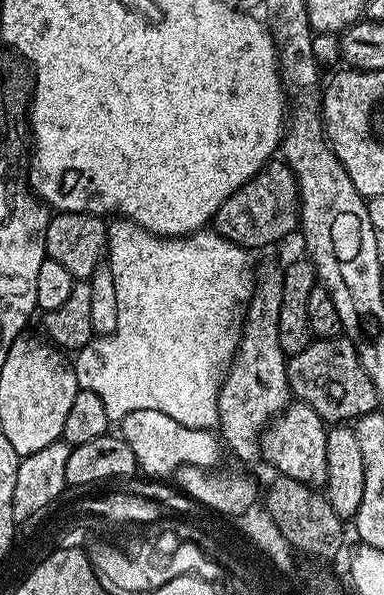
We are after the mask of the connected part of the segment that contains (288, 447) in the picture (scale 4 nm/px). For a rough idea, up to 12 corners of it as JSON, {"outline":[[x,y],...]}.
{"outline":[[293,400],[262,441],[277,474],[326,486],[329,426]]}

